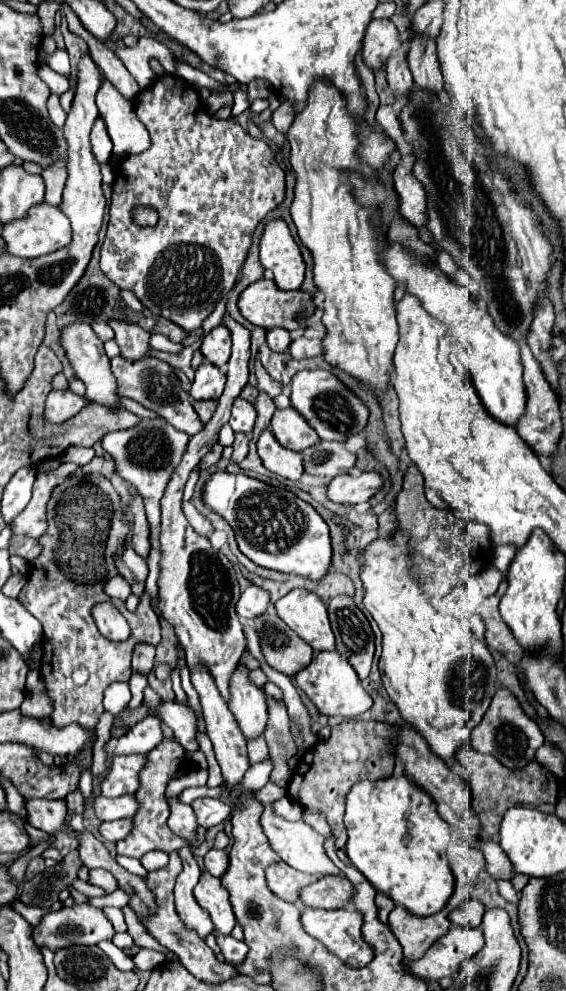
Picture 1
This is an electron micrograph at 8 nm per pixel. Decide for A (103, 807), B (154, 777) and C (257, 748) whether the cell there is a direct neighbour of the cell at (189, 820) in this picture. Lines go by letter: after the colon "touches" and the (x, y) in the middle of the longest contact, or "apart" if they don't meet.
A: apart
B: touches (173, 831)
C: apart

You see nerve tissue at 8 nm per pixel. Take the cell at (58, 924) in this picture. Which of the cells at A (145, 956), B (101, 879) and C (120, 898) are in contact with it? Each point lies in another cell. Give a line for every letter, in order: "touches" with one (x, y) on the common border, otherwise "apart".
A: apart
B: apart
C: touches (94, 906)

